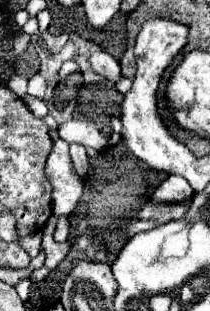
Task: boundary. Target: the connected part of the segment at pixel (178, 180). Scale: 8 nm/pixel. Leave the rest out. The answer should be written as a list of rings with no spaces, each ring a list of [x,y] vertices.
[[[168,176],[152,194],[154,200],[158,202],[182,202],[188,200],[194,194],[194,190],[190,188],[188,180],[184,180],[182,176]]]

